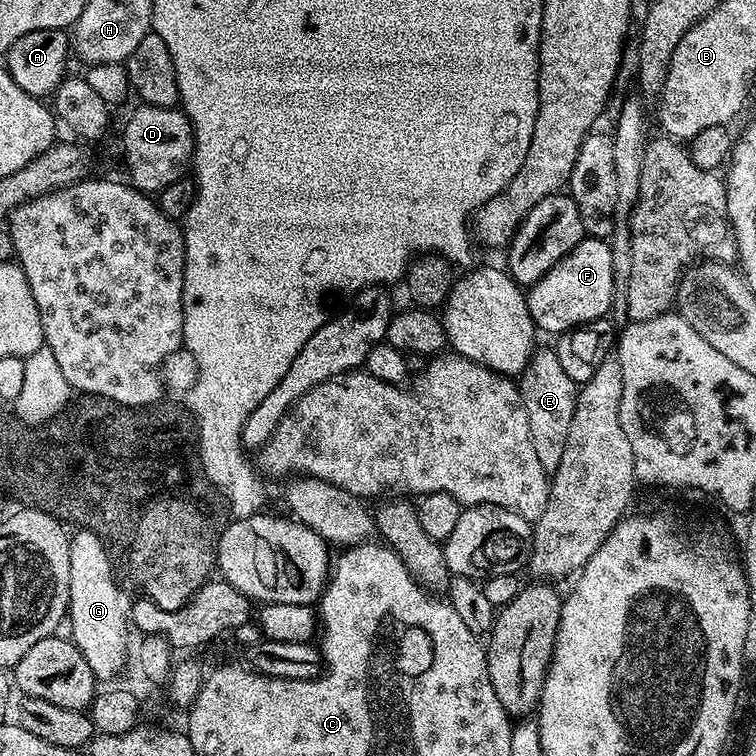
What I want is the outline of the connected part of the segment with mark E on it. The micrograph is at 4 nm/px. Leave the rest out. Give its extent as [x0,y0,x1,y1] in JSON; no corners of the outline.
[518,346,578,473]

